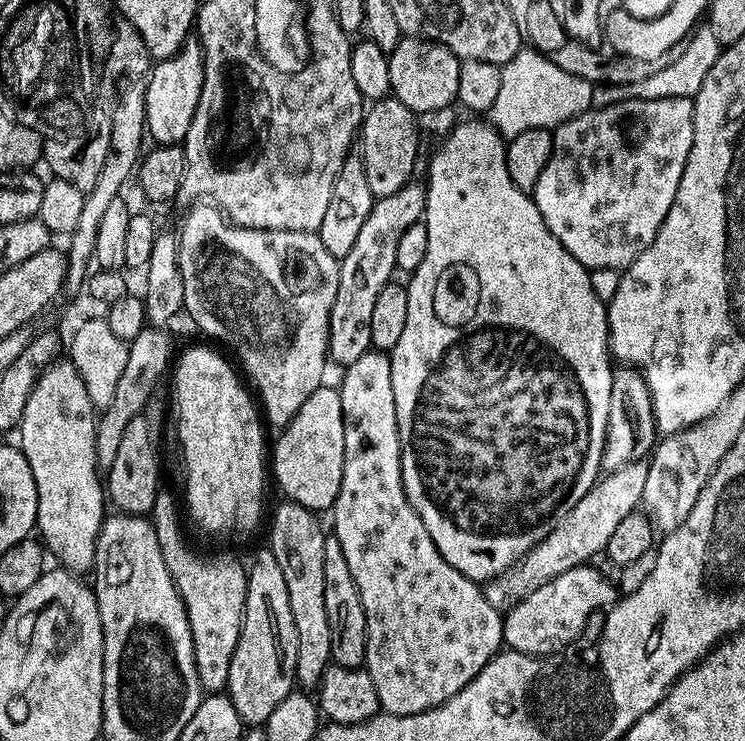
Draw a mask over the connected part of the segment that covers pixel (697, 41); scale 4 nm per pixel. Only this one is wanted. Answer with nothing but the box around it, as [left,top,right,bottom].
[592,24,722,108]

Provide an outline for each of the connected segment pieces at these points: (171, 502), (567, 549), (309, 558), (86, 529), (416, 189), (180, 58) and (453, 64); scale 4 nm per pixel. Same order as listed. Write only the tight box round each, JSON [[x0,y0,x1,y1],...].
[[150,490,248,694],[483,460,648,610],[270,499,332,690],[18,358,106,574],[328,182,428,366],[144,38,204,145],[388,36,461,114]]

